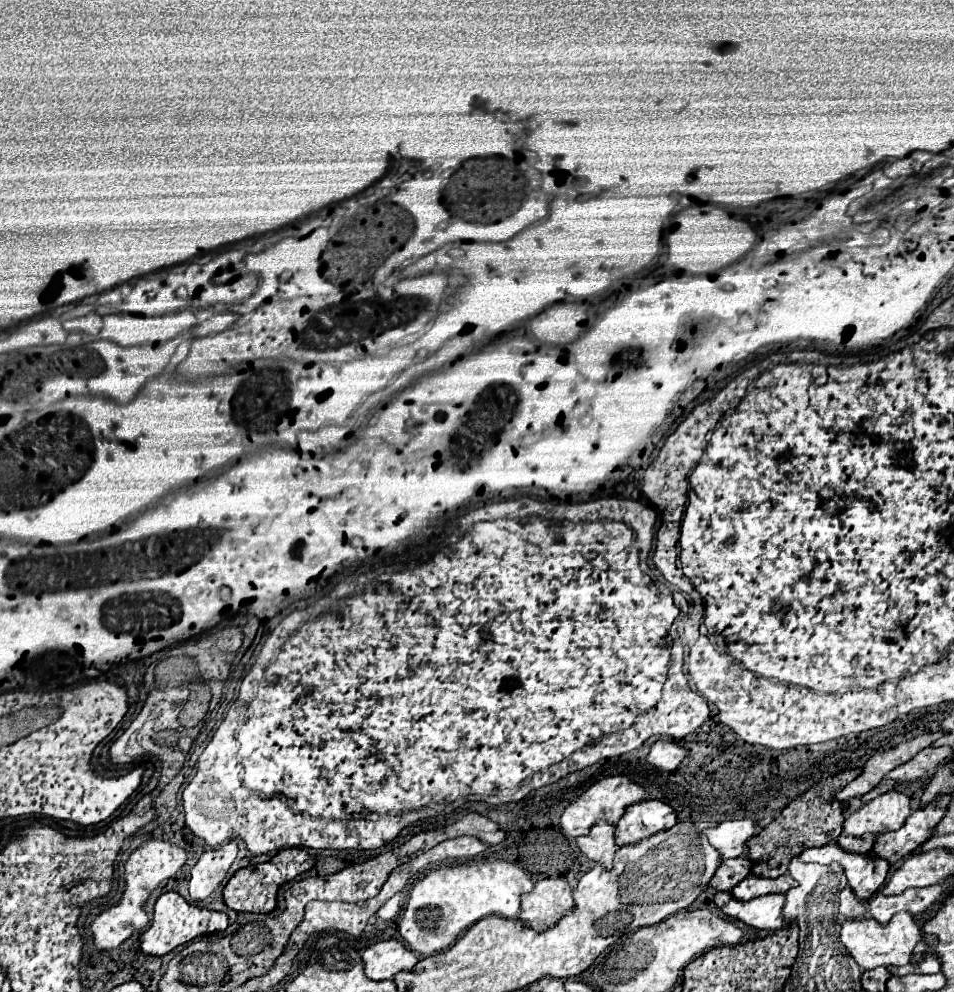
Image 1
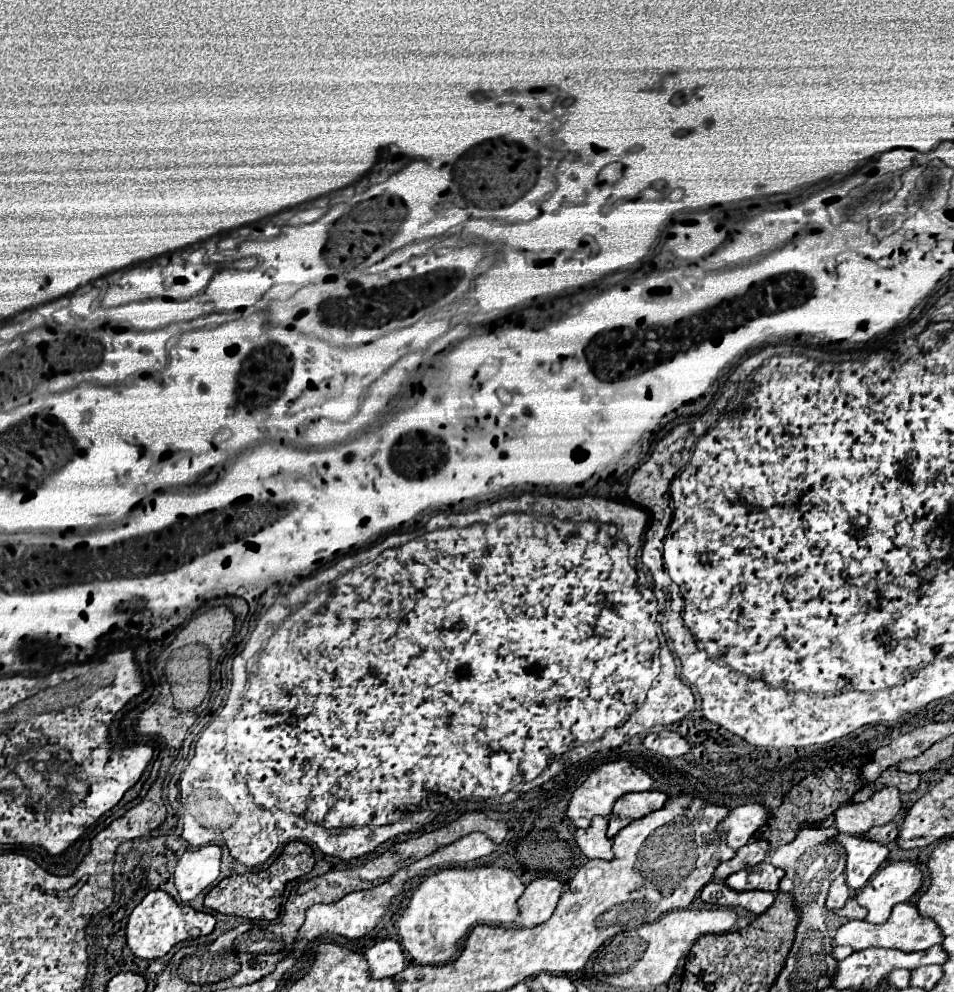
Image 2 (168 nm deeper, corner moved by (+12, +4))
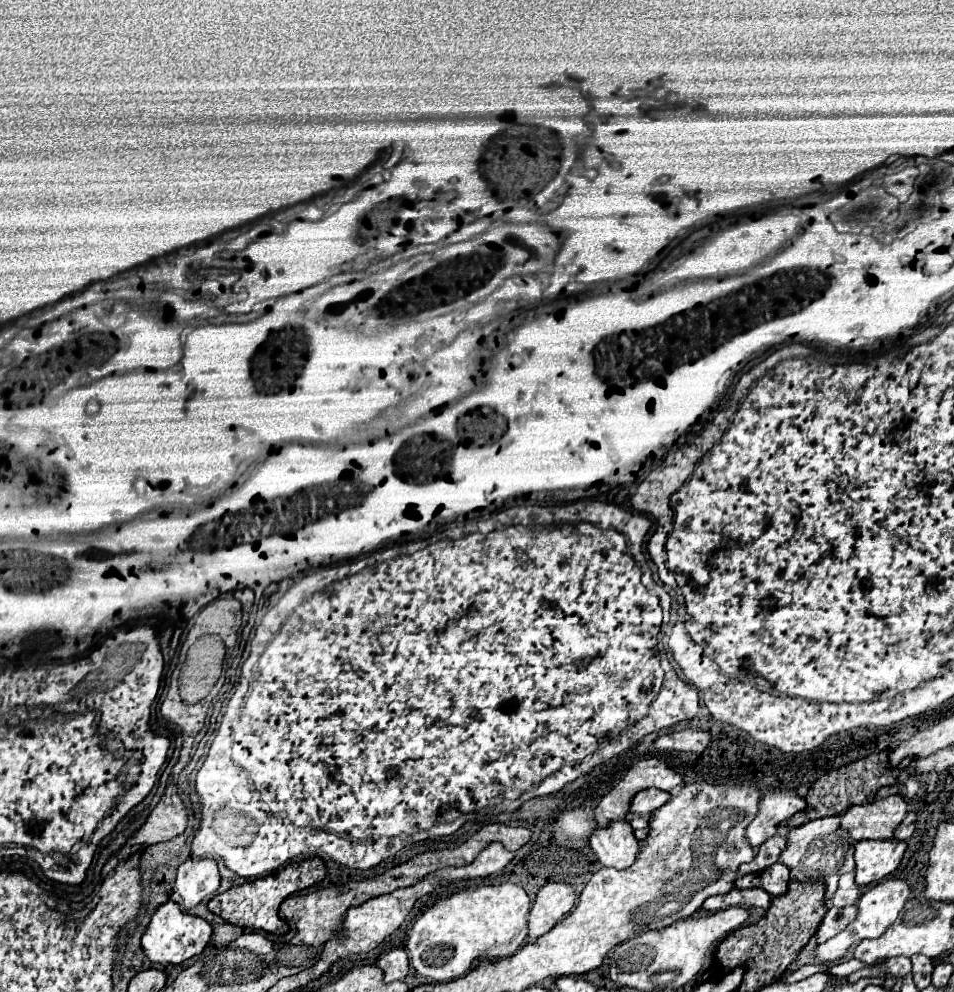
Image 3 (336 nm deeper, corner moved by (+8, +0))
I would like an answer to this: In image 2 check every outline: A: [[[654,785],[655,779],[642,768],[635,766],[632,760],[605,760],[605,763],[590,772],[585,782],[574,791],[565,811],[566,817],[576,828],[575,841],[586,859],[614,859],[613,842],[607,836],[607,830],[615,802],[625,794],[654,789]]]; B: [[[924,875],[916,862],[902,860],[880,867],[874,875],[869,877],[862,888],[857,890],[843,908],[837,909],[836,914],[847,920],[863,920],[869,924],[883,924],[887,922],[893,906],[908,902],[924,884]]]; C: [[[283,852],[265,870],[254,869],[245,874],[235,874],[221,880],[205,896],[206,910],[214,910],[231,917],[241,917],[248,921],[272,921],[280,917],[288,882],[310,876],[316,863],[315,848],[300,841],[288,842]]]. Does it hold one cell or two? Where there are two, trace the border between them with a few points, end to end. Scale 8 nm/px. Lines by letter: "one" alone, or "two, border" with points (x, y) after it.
A: two, border (608, 817), (596, 815), (586, 827), (576, 829)
B: two, border (854, 896), (854, 899), (866, 910), (864, 918)
C: one

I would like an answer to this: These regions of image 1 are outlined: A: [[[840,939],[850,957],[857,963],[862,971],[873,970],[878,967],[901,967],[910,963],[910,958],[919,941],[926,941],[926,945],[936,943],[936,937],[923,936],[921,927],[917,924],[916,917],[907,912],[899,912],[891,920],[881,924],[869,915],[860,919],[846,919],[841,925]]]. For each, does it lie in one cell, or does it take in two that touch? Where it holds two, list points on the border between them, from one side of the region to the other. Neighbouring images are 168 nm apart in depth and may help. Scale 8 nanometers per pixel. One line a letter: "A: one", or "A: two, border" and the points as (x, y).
A: one

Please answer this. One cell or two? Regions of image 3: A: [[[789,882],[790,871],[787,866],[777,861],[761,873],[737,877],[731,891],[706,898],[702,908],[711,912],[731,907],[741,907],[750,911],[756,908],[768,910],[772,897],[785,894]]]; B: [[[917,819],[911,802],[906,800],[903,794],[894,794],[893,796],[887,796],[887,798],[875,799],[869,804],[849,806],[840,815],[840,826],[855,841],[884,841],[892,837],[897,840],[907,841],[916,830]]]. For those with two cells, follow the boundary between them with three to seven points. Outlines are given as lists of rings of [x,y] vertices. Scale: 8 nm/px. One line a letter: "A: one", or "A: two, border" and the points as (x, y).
A: two, border (734, 887), (762, 887), (772, 896)
B: two, border (912, 809), (893, 830), (894, 836)

